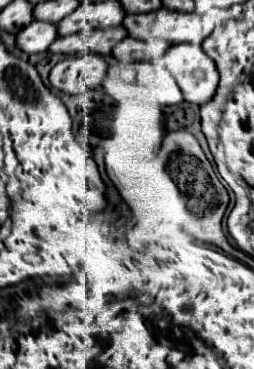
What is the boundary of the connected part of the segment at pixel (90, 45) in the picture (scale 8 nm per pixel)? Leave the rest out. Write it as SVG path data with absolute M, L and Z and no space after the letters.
M124 25L110 27L110 29L88 29L88 31L78 31L74 35L58 37L50 51L52 53L98 53L98 55L110 55L112 47L120 43L124 37L128 37L128 31Z

